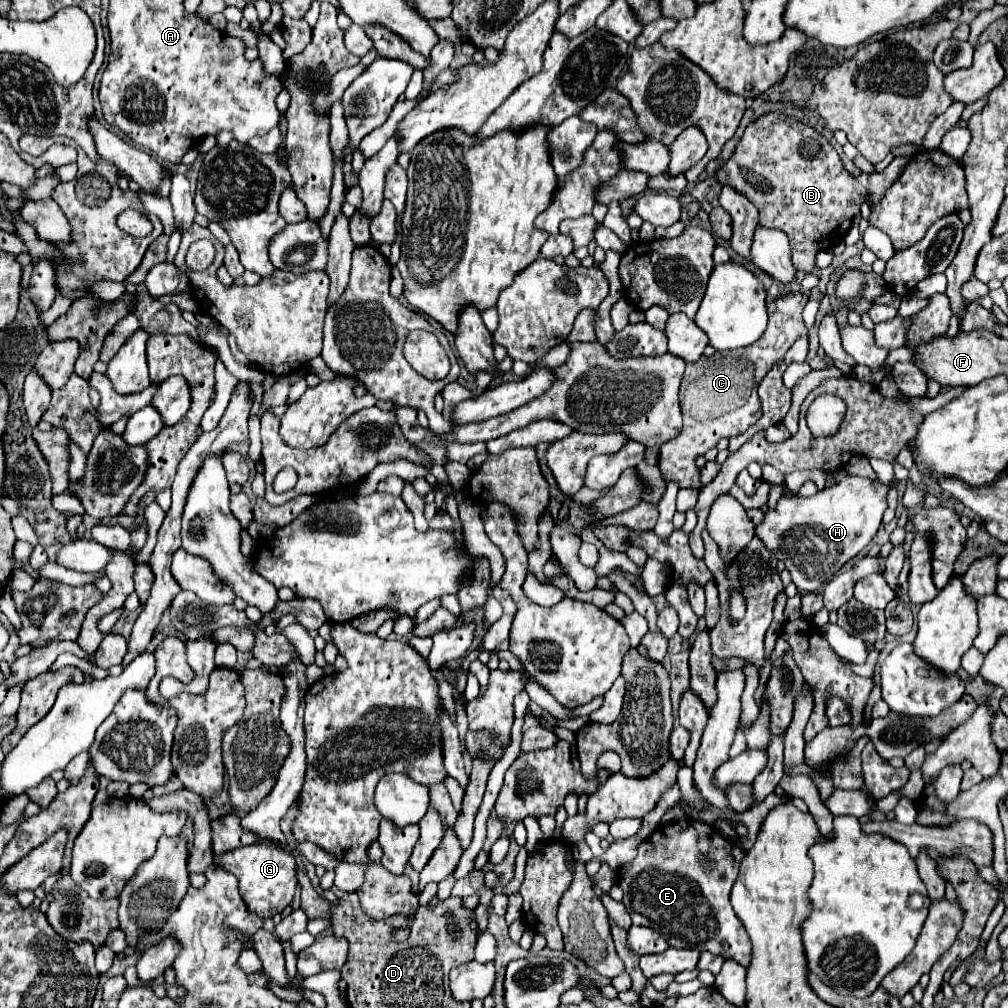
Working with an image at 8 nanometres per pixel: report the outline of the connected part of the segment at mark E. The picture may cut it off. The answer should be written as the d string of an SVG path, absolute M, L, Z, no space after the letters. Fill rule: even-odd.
M682 818L672 824L662 824L638 846L638 856L618 870L618 884L624 888L622 904L632 916L632 924L648 926L660 932L672 948L696 948L700 952L710 950L712 954L720 954L722 958L734 958L742 966L748 966L748 934L730 906L730 890L736 882L738 868L744 856L746 852L740 846L720 836L718 830L706 822ZM700 856L708 856L712 860L712 870L700 866Z

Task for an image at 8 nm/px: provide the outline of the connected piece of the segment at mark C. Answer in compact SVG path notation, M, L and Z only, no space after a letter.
M784 292L780 294L776 300L772 300L768 304L768 328L766 332L752 344L740 350L728 350L728 352L714 352L712 356L702 356L696 362L688 362L686 366L686 374L680 386L680 406L682 406L682 416L684 416L684 428L682 432L674 438L668 440L662 448L660 448L660 456L658 456L658 466L662 472L662 478L666 482L676 482L680 488L700 488L700 480L694 478L694 474L698 472L698 468L694 466L696 456L708 452L710 448L716 448L720 438L730 438L736 434L746 432L752 424L758 422L760 418L760 400L758 400L758 384L762 382L762 378L768 374L768 370L784 358L784 354L788 352L788 348L798 340L808 335L807 328L802 318L802 312L806 302L809 301L806 294L802 292Z

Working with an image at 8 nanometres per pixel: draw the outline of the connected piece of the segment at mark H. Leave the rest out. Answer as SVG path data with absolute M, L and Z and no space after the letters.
M840 472L834 474L834 480L836 484L820 490L816 496L780 498L778 508L768 510L764 522L756 526L756 536L760 536L772 552L778 552L778 560L786 564L792 574L792 582L802 594L822 590L830 580L830 574L838 572L872 542L888 508L886 496L890 488L898 486L896 478L890 484L882 484L878 478L842 476Z

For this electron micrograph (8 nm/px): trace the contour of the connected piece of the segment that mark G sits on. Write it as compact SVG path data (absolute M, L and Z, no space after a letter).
M262 840L258 844L242 846L236 850L230 850L216 860L222 864L228 872L232 872L240 882L240 896L244 898L250 912L266 918L276 912L282 912L294 898L294 892L298 888L298 866L294 856L278 844L278 840Z

